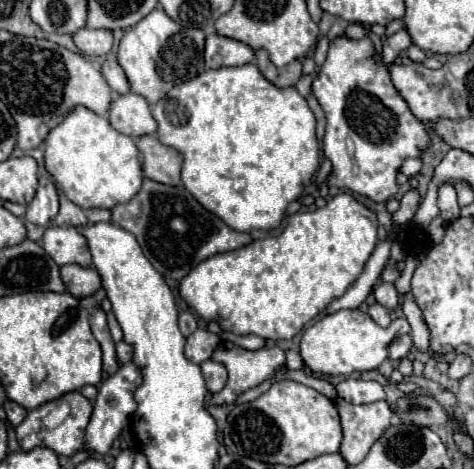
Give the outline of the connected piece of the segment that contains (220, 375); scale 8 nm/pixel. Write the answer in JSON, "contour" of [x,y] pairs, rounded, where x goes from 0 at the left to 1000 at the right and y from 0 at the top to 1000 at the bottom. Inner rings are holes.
{"contour":[[[428,770],[424,774],[424,791],[428,791],[428,804],[432,804],[432,817],[437,817],[437,829],[445,838],[458,838],[475,825],[475,812],[479,812],[479,787],[466,778],[466,774],[454,774],[454,770]]]}

